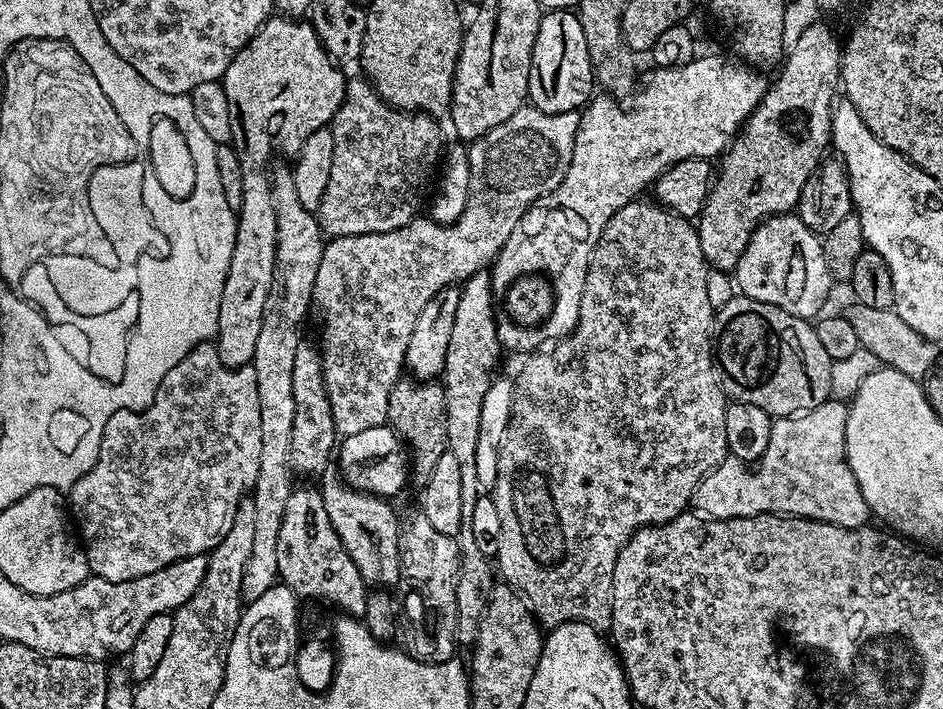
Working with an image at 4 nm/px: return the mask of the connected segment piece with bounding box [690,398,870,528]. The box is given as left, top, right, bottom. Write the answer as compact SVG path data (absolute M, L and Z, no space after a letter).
M829 398L809 412L773 419L770 442L755 467L741 462L737 456L725 456L713 472L707 472L700 479L691 507L714 520L783 514L804 516L807 520L821 520L843 528L865 527L870 513L862 490L858 490L858 478L854 478L854 470L848 465L847 417L848 404Z

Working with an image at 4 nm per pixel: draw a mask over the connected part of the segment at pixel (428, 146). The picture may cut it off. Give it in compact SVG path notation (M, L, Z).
M349 79L344 86L342 106L332 115L334 163L330 165L330 183L318 209L320 231L325 237L357 236L386 230L398 230L417 219L420 203L434 180L443 150L442 130L429 113L393 108L377 94L367 79Z

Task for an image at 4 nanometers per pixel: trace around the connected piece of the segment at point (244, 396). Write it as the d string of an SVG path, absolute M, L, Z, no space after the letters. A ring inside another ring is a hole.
M205 342L194 346L194 350L190 350L190 354L186 354L186 358L182 358L182 362L178 362L178 366L174 366L174 370L170 370L166 374L166 378L162 378L162 386L158 386L158 390L154 394L154 402L150 402L150 406L139 410L115 412L110 418L110 422L106 422L104 436L106 444L108 444L107 438L110 438L110 440L116 440L112 444L118 444L120 448L124 448L124 444L130 446L134 442L136 450L142 450L142 458L146 462L140 466L144 470L142 478L146 482L146 488L144 488L146 492L144 492L144 500L142 500L140 520L84 520L78 525L78 536L88 559L88 571L91 575L101 576L110 582L126 582L154 574L154 570L162 570L162 566L177 564L178 561L185 560L188 556L207 553L215 548L216 543L226 534L226 530L230 530L230 526L234 526L234 514L238 510L241 500L245 499L246 493L256 483L258 461L262 458L262 409L258 407L258 374L254 374L251 364L241 368L226 366L226 362L222 362L222 358L218 358L215 343Z

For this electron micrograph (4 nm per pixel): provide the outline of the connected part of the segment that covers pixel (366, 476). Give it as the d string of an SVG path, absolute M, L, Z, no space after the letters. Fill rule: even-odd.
M387 423L370 426L358 434L343 437L338 444L338 471L351 488L375 496L393 498L410 480L410 452ZM340 460L340 464L339 464Z

